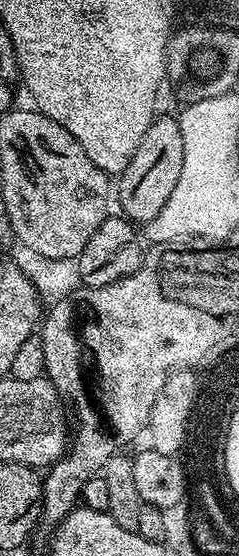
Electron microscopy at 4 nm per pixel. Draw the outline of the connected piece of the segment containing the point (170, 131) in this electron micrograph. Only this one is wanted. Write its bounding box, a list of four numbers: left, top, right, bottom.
[116,115,184,226]

